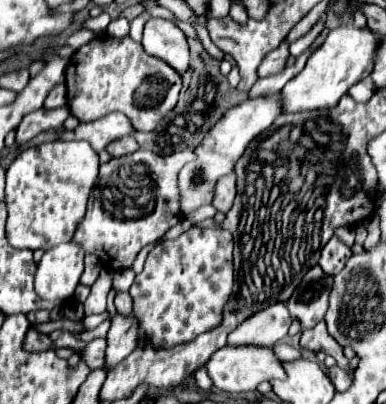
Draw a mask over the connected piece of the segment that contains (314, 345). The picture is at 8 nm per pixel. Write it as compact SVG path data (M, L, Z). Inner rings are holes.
M320 321L320 323L318 323L316 327L312 327L312 329L306 329L306 331L302 333L302 337L300 337L300 345L302 345L304 349L310 349L310 351L330 353L330 355L336 359L338 367L344 369L344 371L350 375L350 379L354 377L354 369L350 367L350 359L344 355L342 347L334 341L334 337L326 331L326 323L324 323L324 321Z

